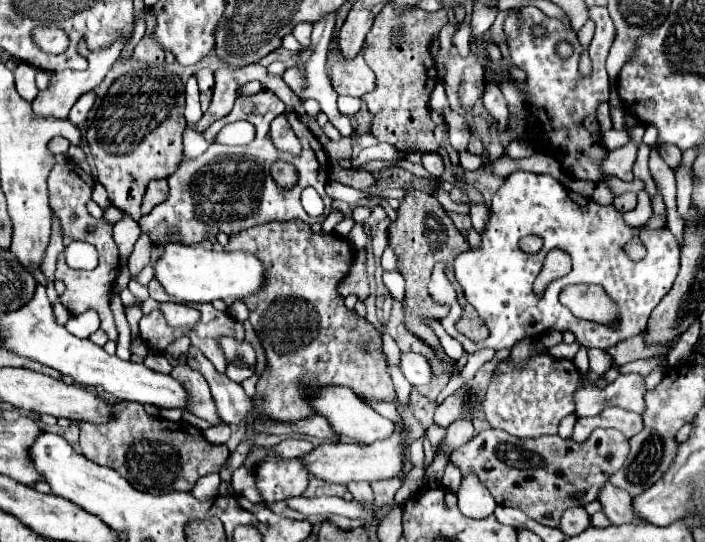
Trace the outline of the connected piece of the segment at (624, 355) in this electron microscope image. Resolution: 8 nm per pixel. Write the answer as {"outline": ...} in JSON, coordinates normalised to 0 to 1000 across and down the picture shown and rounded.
{"outline":[[[911,614],[911,618],[879,629],[877,637],[865,640],[860,651],[868,659],[868,670],[885,673],[885,670],[902,666],[902,662],[913,662],[913,659],[922,659],[928,651],[936,651],[936,640],[919,640],[913,633],[913,614]]]}

